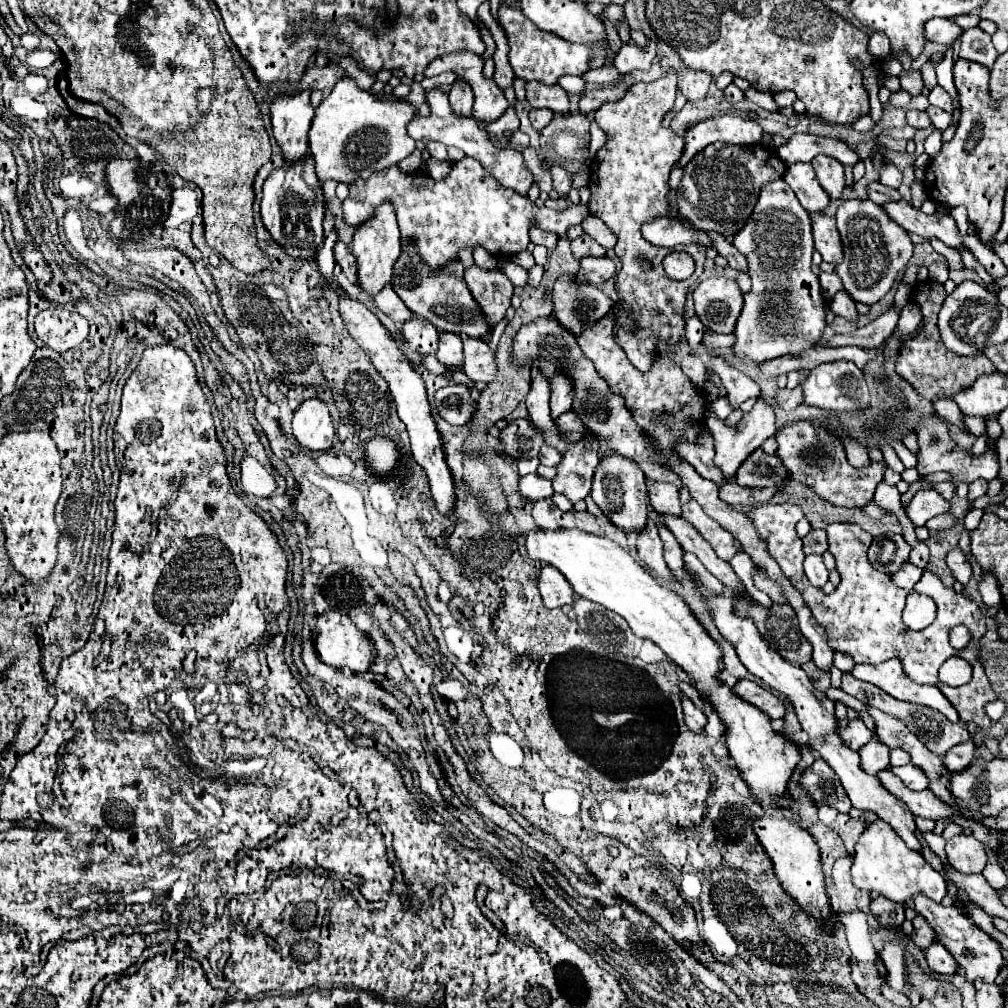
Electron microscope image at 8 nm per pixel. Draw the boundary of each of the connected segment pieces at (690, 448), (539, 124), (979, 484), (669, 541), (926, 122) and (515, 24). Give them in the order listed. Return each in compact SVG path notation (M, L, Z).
M701 432L697 444L679 444L679 454L699 474L703 474L703 478L715 482L719 488L723 486L723 472L719 472L719 468L715 468L715 464L713 464L715 448L713 448L713 436L711 434Z
M531 108L529 110L529 120L535 130L541 130L543 126L547 126L551 122L551 118L553 118L553 112L547 108Z
M975 480L975 482L971 482L969 484L969 494L967 494L969 508L973 506L973 500L979 498L979 496L983 496L985 492L987 492L987 480Z
M659 524L659 536L663 540L663 554L665 554L665 562L667 562L669 570L671 572L681 570L683 568L683 550L681 550L679 542L671 534L671 530L667 530L663 524Z
M909 110L907 112L907 124L913 126L913 128L929 128L931 126L931 120L925 112L919 112L919 110Z
M501 4L499 8L499 22L505 28L509 36L509 64L515 72L515 76L525 78L525 80L535 80L543 84L557 84L559 76L581 76L583 72L589 70L589 54L591 48L583 44L571 44L555 34L543 32L531 24L521 12L519 6L507 6Z

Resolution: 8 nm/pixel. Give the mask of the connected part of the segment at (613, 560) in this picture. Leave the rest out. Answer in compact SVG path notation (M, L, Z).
M577 528L571 530L533 530L527 534L527 554L533 560L555 566L573 586L573 590L591 602L603 604L607 610L623 616L633 634L655 642L667 658L677 664L689 678L691 686L705 698L715 714L721 718L727 736L727 750L747 782L749 792L759 800L759 814L753 822L753 832L759 838L765 854L773 862L773 872L779 878L783 890L803 908L811 918L819 934L835 932L833 912L825 890L825 876L819 862L819 848L813 836L799 826L797 820L785 816L785 808L779 806L787 798L787 784L795 766L799 764L801 750L791 738L773 730L765 712L739 698L731 686L719 678L721 646L707 634L701 622L695 618L689 604L671 590L665 590L625 548L609 538L601 538Z

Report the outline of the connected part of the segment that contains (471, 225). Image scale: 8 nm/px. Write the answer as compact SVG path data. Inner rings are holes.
M469 156L455 162L451 174L441 182L425 176L423 172L405 174L397 166L373 172L367 180L355 180L349 186L349 196L343 200L343 218L347 224L359 226L369 220L373 210L383 202L393 202L401 238L417 242L417 252L431 270L457 260L457 250L465 246L483 246L495 256L513 256L527 248L531 226L543 226L543 230L563 236L569 226L581 224L591 214L587 204L575 204L563 212L545 206L537 208L527 196L501 186L477 160Z

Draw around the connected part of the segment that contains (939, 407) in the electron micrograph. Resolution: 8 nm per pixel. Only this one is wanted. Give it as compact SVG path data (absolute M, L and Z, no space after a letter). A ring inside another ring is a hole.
M937 399L931 403L936 412L951 424L959 426L964 432L970 433L962 421L962 412L954 401Z

